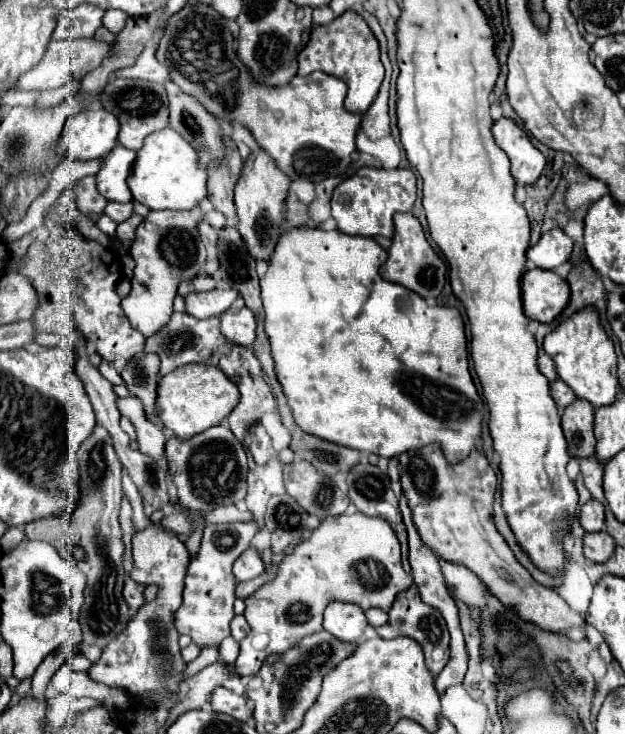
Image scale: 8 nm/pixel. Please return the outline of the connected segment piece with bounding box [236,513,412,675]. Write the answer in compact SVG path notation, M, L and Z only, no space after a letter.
M364 513L324 519L310 539L282 559L276 579L246 597L244 617L250 623L250 633L240 641L236 669L240 675L254 675L270 655L282 655L302 637L318 633L322 613L334 599L358 603L364 611L370 607L390 611L396 595L410 585L412 577L402 569L400 543L388 521Z

